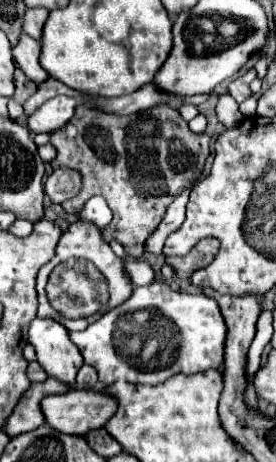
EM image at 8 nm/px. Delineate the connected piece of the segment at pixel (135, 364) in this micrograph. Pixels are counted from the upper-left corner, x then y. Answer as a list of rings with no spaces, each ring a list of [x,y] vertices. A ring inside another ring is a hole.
[[[155,278],[153,284],[135,288],[127,302],[103,314],[97,322],[89,324],[83,332],[73,332],[71,340],[83,354],[85,364],[97,370],[101,384],[107,386],[123,378],[133,384],[155,386],[179,372],[191,376],[197,372],[223,366],[227,326],[215,298],[205,294],[181,294],[177,290],[171,290],[163,282],[163,278]],[[159,318],[173,318],[173,322],[177,322],[179,336],[175,336],[177,338],[175,342],[173,336],[161,340],[159,350],[151,358],[143,358],[141,350],[129,352],[123,348],[125,338],[129,334],[135,334],[135,330],[139,328],[147,328],[149,332],[165,330],[165,324],[161,324]]]

